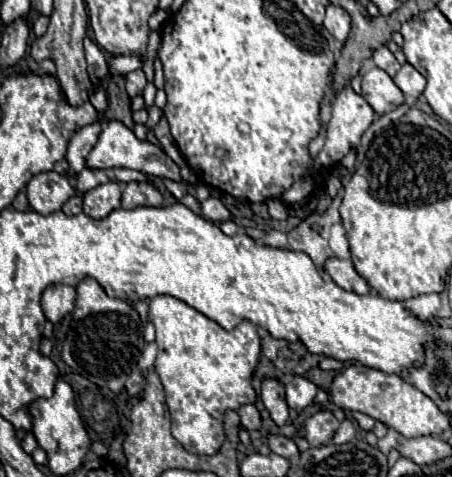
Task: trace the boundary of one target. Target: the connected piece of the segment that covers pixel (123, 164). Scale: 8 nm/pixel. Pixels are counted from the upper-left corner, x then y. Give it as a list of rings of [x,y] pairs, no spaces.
[[[108,122],[102,128],[102,134],[98,138],[98,144],[92,148],[92,152],[86,158],[86,166],[92,170],[104,170],[104,168],[132,168],[146,174],[170,178],[170,180],[182,180],[178,166],[154,144],[140,142],[132,130],[128,130],[122,122]]]

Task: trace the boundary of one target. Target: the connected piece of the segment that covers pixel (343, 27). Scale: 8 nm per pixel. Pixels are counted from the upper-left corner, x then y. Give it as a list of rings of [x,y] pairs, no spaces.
[[[330,4],[326,8],[326,18],[324,18],[326,30],[340,42],[344,42],[350,34],[350,16],[342,6],[334,6]]]

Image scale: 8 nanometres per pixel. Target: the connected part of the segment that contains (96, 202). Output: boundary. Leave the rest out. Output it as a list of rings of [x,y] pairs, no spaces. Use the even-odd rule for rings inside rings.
[[[114,182],[100,184],[84,194],[82,210],[86,216],[90,216],[94,220],[106,218],[112,210],[116,210],[120,206],[120,196],[122,196],[122,192],[120,192],[118,184],[114,184]]]

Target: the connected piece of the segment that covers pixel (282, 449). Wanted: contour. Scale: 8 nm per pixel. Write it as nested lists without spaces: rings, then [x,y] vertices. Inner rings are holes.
[[[270,434],[268,446],[270,446],[270,450],[272,450],[274,454],[284,456],[284,458],[288,458],[288,460],[294,458],[294,456],[298,456],[298,448],[296,448],[296,444],[294,444],[290,438],[284,438],[284,436],[272,436],[272,434]]]

